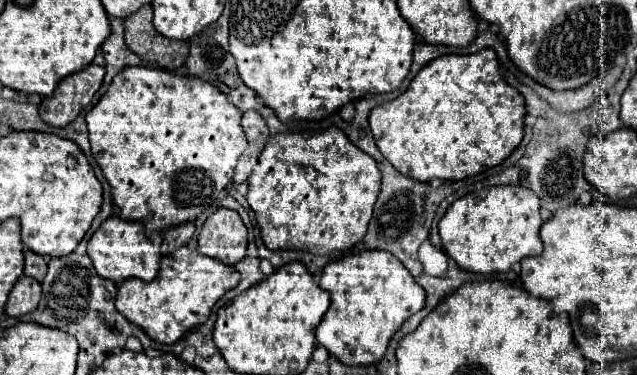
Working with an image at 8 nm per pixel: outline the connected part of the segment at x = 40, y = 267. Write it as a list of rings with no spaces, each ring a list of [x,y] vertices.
[[[26,251],[26,263],[24,263],[24,275],[28,275],[28,277],[34,277],[34,279],[38,279],[40,283],[42,283],[42,279],[44,279],[44,275],[46,275],[46,259],[42,257],[42,255],[36,255],[36,253],[32,253],[32,251]]]

